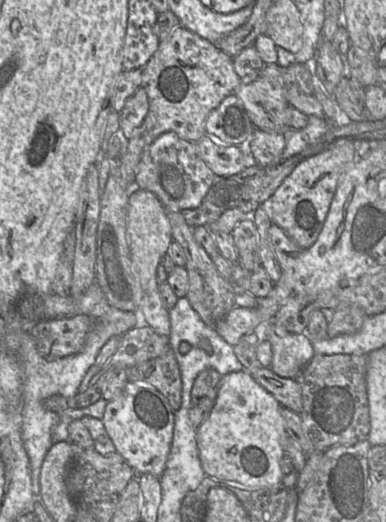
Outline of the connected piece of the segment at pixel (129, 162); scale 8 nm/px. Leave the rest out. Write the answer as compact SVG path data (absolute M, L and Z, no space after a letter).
M177 27L168 37L162 40L157 51L142 69L142 87L149 99L149 111L142 125L129 139L128 148L120 160L120 184L124 189L135 182L137 167L144 151L161 134L175 132L181 139L198 142L205 134L205 121L212 110L229 95L236 94L241 80L234 70L233 58L224 53L217 45L189 31L184 27Z

